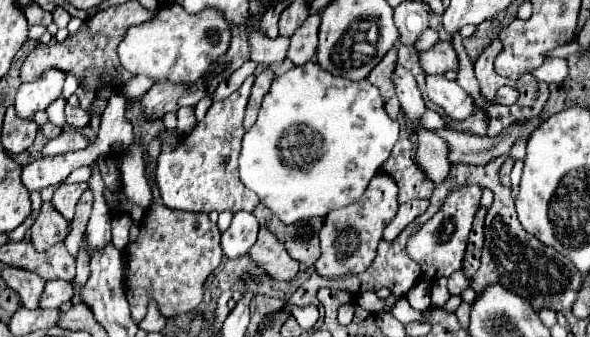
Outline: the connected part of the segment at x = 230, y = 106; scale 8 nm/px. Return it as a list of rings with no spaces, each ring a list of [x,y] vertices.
[[[250,75],[238,91],[234,91],[228,99],[214,103],[206,117],[196,123],[194,131],[178,141],[178,145],[162,143],[162,151],[158,157],[156,181],[160,189],[160,197],[166,207],[190,211],[190,213],[210,213],[210,211],[248,211],[252,213],[260,199],[246,189],[238,179],[238,155],[240,141],[244,131],[242,119],[246,111],[246,103],[250,97],[254,77]]]

